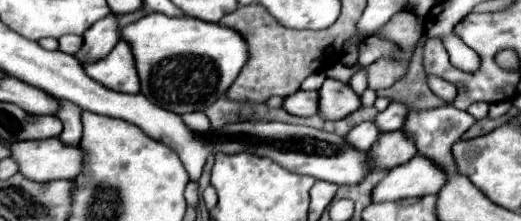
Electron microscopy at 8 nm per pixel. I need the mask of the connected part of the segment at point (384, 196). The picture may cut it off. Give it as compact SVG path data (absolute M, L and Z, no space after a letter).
M415 156L402 164L402 166L396 166L372 192L372 200L374 202L384 202L384 200L398 200L398 198L410 198L424 196L427 194L437 194L442 186L446 183L446 173L436 165L433 161L427 157Z

